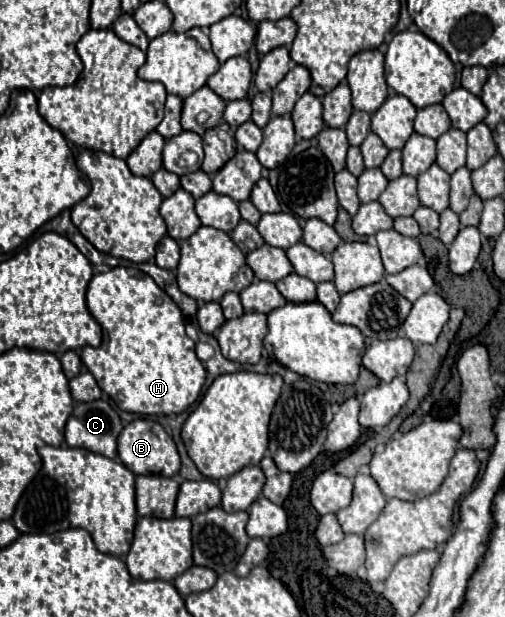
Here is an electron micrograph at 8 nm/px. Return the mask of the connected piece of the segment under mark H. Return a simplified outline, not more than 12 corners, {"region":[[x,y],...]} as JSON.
{"region":[[147,273],[93,275],[81,359],[119,409],[171,415],[205,367]]}

